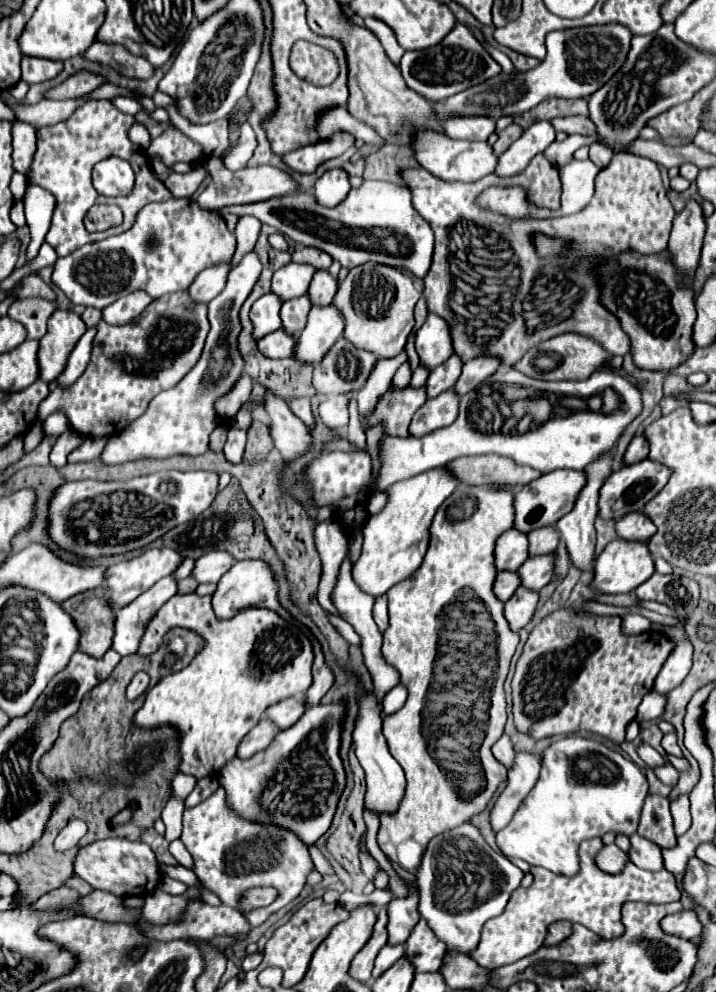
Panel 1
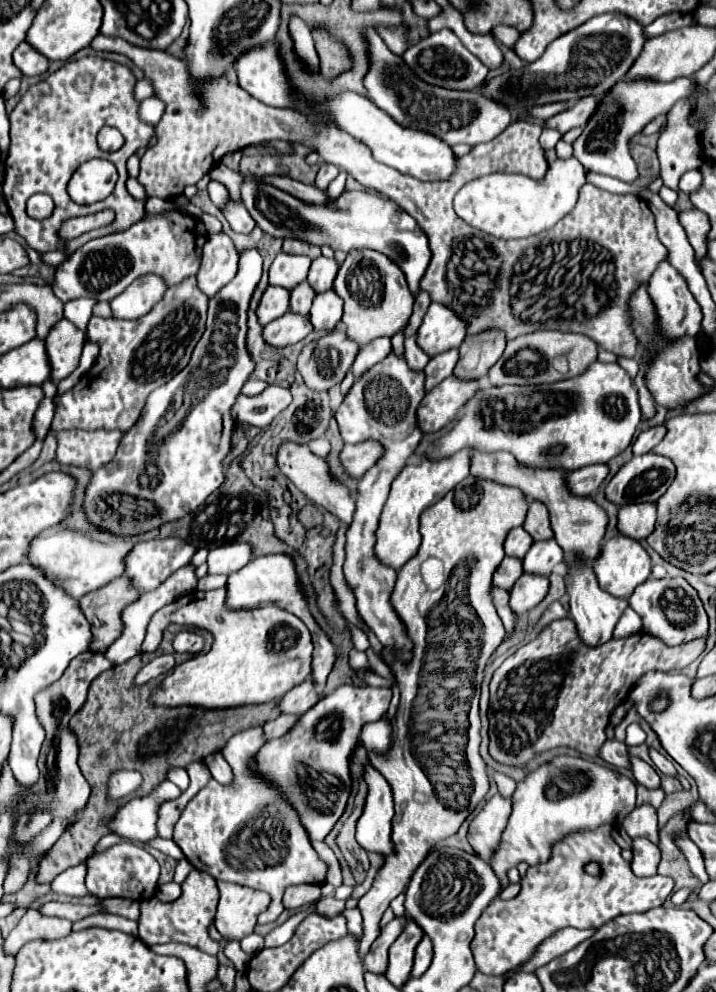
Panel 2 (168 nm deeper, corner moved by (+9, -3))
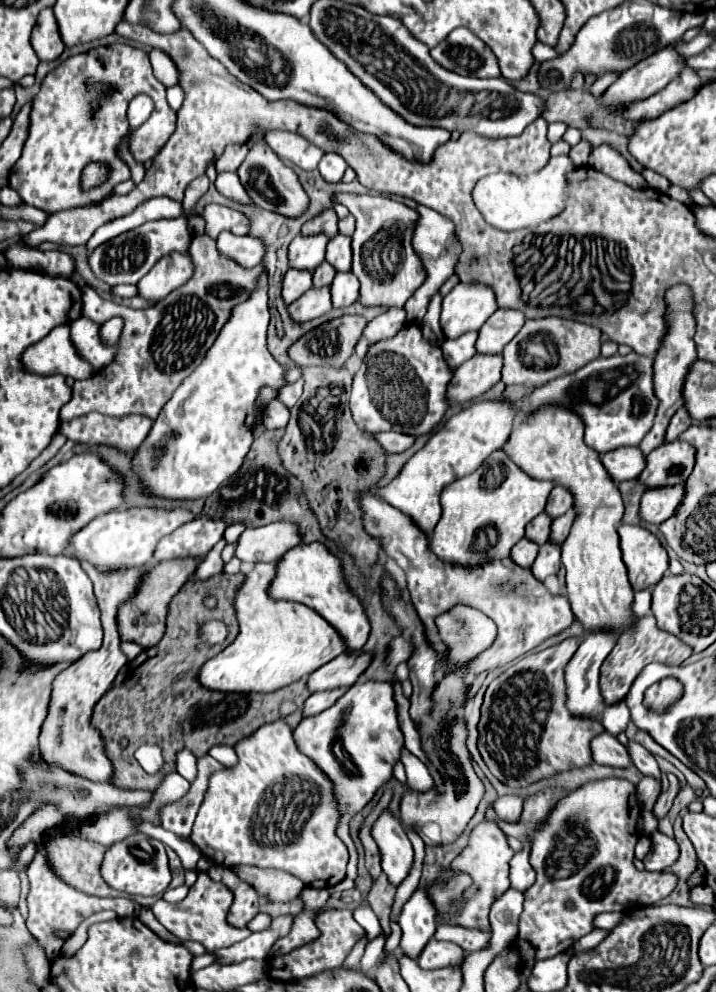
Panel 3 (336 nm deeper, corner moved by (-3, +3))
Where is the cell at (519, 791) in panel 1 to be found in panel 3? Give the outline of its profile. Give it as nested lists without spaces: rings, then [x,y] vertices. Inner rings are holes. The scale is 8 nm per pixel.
[[[484,819],[474,827],[466,849],[452,861],[454,869],[466,871],[474,879],[474,891],[466,891],[466,901],[454,909],[454,913],[458,913],[454,923],[458,923],[460,927],[470,927],[470,929],[472,927],[490,929],[490,923],[488,923],[490,907],[496,901],[496,897],[500,897],[510,887],[510,877],[508,877],[510,865],[508,863],[512,857],[514,857],[514,851],[510,849],[506,841],[506,833],[500,829],[496,821]]]

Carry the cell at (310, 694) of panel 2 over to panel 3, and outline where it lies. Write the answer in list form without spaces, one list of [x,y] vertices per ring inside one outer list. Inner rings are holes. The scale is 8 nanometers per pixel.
[[[342,653],[308,677],[308,691],[320,693],[342,687],[348,689],[358,681],[358,677],[364,673],[368,663],[370,663],[370,655],[366,653],[358,653],[358,655]]]

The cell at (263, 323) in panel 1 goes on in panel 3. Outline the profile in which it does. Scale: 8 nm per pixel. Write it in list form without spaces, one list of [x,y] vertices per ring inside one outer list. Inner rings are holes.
[[[288,269],[282,281],[282,299],[286,305],[296,301],[300,295],[304,295],[312,287],[312,273],[310,271],[298,271]]]

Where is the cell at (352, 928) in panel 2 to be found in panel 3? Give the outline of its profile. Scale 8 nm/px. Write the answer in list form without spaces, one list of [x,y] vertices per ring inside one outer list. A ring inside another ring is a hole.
[[[364,935],[364,937],[358,941],[358,945],[350,951],[348,959],[344,961],[344,967],[348,967],[348,969],[356,969],[356,967],[358,967],[360,959],[362,959],[362,955],[364,955],[364,947],[366,947],[366,943],[368,943],[368,937]]]

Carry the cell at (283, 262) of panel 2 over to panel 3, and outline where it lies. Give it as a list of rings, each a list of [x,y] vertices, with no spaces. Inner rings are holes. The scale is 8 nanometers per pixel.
[[[298,235],[288,249],[288,265],[292,269],[314,271],[314,267],[318,267],[318,263],[324,261],[326,243],[328,243],[326,235],[314,235],[314,237]]]

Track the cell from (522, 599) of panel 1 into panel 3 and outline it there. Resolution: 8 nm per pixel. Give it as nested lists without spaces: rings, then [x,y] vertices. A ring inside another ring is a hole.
[[[546,543],[540,547],[540,553],[532,565],[534,577],[542,583],[548,575],[556,575],[560,569],[560,545]]]

